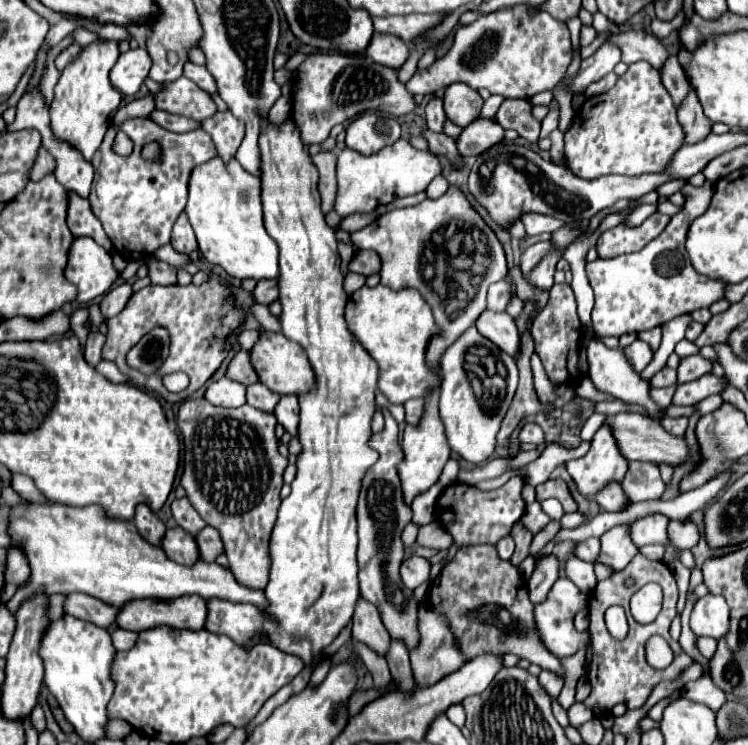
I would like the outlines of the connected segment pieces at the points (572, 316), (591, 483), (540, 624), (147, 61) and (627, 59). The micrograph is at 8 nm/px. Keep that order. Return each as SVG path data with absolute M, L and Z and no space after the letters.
M567 283L553 285L551 287L551 299L547 307L537 315L533 323L533 339L535 339L535 351L543 361L545 373L553 385L565 385L573 383L581 377L579 371L579 331L581 321L577 317L577 305L575 295Z
M601 427L595 433L587 455L571 459L565 465L569 475L577 483L579 493L589 501L595 501L597 493L611 481L621 483L627 473L627 459L621 457L609 427Z
M559 577L555 585L551 587L547 599L543 603L535 605L535 625L537 633L541 633L541 643L555 655L555 657L567 657L577 653L581 647L585 647L585 633L577 633L573 627L573 617L577 611L587 607L587 593L579 591L579 587L569 581L567 577Z
M129 49L121 53L111 69L111 83L123 95L135 95L151 69L151 57L145 49Z
M629 29L629 31L619 31L619 33L609 33L607 41L621 49L621 55L623 55L621 59L627 65L635 61L647 61L655 69L661 69L663 61L667 59L667 51L661 45L661 41L647 31Z

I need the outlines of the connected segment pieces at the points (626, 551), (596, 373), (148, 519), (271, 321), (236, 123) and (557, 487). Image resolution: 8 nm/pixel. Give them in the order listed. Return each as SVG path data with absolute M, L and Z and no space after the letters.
M631 523L617 525L601 535L601 555L597 559L599 563L607 563L615 571L621 571L637 555L637 547L629 537L629 525Z
M637 333L623 335L623 337L619 339L619 347L617 349L609 349L609 347L603 345L603 341L599 341L599 339L593 337L587 345L588 377L591 377L591 381L595 383L595 387L597 387L599 391L611 393L613 397L617 397L617 399L621 399L621 401L625 401L625 403L643 405L649 415L659 417L661 407L657 407L657 405L649 399L649 383L645 383L645 381L631 369L631 365L629 365L627 359L625 359L625 345L633 343L635 339L637 339Z
M141 503L135 509L135 517L133 517L133 525L137 527L137 531L141 533L143 539L147 539L153 545L159 545L163 533L165 533L165 523L159 519L157 513L153 513L149 509L149 505Z
M255 303L248 309L248 311L260 322L266 331L281 331L281 326L278 319L270 313L267 306Z
M217 111L213 117L201 121L201 129L211 135L215 149L223 161L229 161L235 155L245 135L245 123L235 119L229 111Z
M549 479L549 481L541 483L541 485L537 485L537 501L541 503L541 501L545 501L549 497L559 499L565 513L573 513L577 509L577 505L575 505L569 489L567 489L567 483L563 479Z

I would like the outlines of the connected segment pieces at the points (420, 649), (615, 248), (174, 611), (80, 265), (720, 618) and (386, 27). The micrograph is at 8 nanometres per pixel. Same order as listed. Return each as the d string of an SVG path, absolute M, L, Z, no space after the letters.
M419 607L419 623L417 623L417 627L419 627L419 643L409 653L411 669L413 669L415 685L417 687L427 687L427 685L437 683L441 677L453 673L459 665L465 663L465 657L461 657L461 653L457 651L445 617L437 617L437 613L433 613L427 607Z
M653 213L651 217L647 217L639 227L625 227L625 225L617 225L609 231L605 231L599 241L599 257L617 257L623 253L635 253L639 249L643 249L649 241L653 241L669 223L667 215L661 213Z
M185 595L175 601L139 599L121 607L117 625L127 631L141 631L153 627L173 627L199 631L207 621L207 603L197 595Z
M75 237L69 253L67 253L67 265L65 265L65 279L77 287L77 301L89 303L95 297L107 293L117 279L117 271L113 269L113 261L109 251L105 251L101 245L97 245L89 237Z
M721 595L701 597L691 611L691 629L695 635L719 639L729 629L729 605Z
M410 14L406 16L373 17L373 27L377 33L391 33L411 43L421 31L433 27L439 21L435 14Z

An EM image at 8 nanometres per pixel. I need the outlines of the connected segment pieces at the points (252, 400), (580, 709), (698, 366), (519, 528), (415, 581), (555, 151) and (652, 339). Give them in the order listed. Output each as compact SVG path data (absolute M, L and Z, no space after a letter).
M261 383L247 385L247 403L251 407L257 407L261 411L273 411L277 401L279 401L279 395L273 393L271 389L267 389L265 385L261 385Z
M575 703L571 705L571 709L567 709L567 717L569 717L569 725L579 729L585 721L593 719L593 713L583 703Z
M689 355L679 361L677 377L679 377L679 383L687 383L687 381L693 381L693 379L709 373L709 371L711 371L709 359L703 359L701 355Z
M519 521L517 525L513 525L511 529L511 537L515 541L515 553L511 557L511 563L513 565L519 565L527 555L529 555L529 545L531 545L531 539L533 535L529 533L529 529Z
M409 557L401 565L401 579L409 589L417 589L429 579L431 563L425 557Z
M555 129L555 131L551 133L551 148L549 154L552 161L556 162L561 167L567 167L567 169L569 169L564 154L564 134L561 133L559 129Z
M661 327L649 329L649 331L645 331L645 333L639 333L639 339L647 341L647 343L653 347L653 351L657 351L657 347L659 347L659 343L661 343Z

